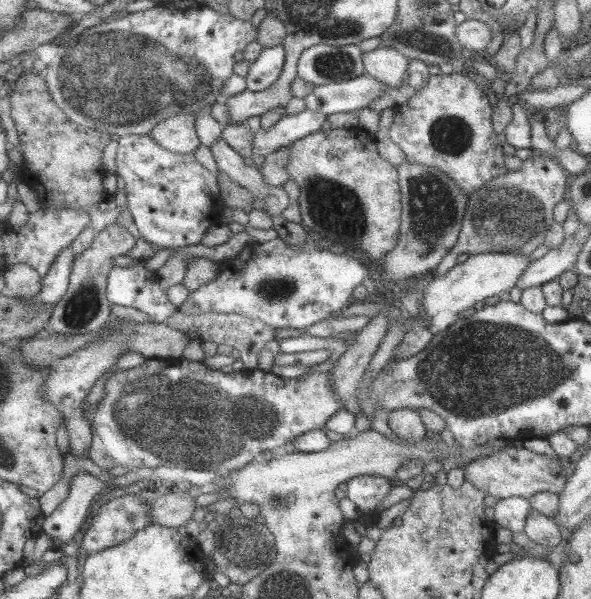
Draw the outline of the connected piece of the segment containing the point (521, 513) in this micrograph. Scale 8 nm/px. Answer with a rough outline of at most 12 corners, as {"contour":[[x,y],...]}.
{"contour":[[528,498],[500,499],[493,523],[523,532],[531,508]]}

